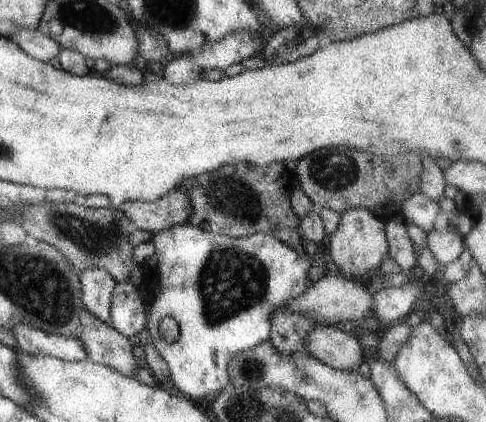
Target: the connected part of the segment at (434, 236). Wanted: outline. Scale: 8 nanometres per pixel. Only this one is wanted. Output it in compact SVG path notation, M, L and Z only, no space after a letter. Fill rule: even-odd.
M433 228L427 233L427 247L439 262L440 267L444 268L462 254L464 241L456 230L450 228L436 230Z

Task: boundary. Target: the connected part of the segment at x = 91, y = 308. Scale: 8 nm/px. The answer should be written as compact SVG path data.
M91 268L79 273L83 308L110 324L111 298L118 284L105 268Z

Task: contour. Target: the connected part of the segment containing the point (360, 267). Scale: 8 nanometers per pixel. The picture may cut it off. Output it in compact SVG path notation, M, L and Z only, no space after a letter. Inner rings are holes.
M354 207L341 213L338 228L328 238L328 248L334 264L344 276L364 282L374 272L378 272L382 262L389 256L389 244L384 229L385 221L369 210Z

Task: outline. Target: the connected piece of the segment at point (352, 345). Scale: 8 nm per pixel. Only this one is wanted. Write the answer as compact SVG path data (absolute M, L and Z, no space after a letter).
M316 325L305 338L306 350L315 359L340 370L358 370L365 361L363 347L352 334L337 326Z

